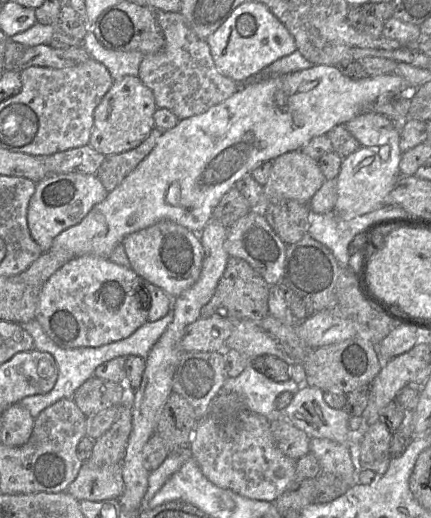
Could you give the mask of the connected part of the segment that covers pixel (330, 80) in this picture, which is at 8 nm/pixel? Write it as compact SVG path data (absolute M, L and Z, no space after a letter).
M318 64L305 70L271 76L259 82L249 84L246 87L240 87L233 95L221 103L212 106L201 114L180 120L175 127L163 132L149 155L138 164L138 166L121 182L121 184L119 184L113 191L109 192L102 202L96 204L79 224L74 225L57 235L48 251L66 250L72 253L73 257L95 255L102 258L109 258L115 247L121 244L122 240L127 235L145 229L162 220L173 221L189 229L193 233L198 234L211 221L212 211L224 194L233 188L239 179L250 174L257 166L266 161L273 161L276 157L286 152L301 150L312 138L327 134L333 127L340 124L346 124L362 112L372 112L365 110L369 110L371 105L383 93L397 94L397 92L402 92L402 88L408 88L408 86L409 84L395 73L369 76L364 79L354 80L344 76L336 66Z

